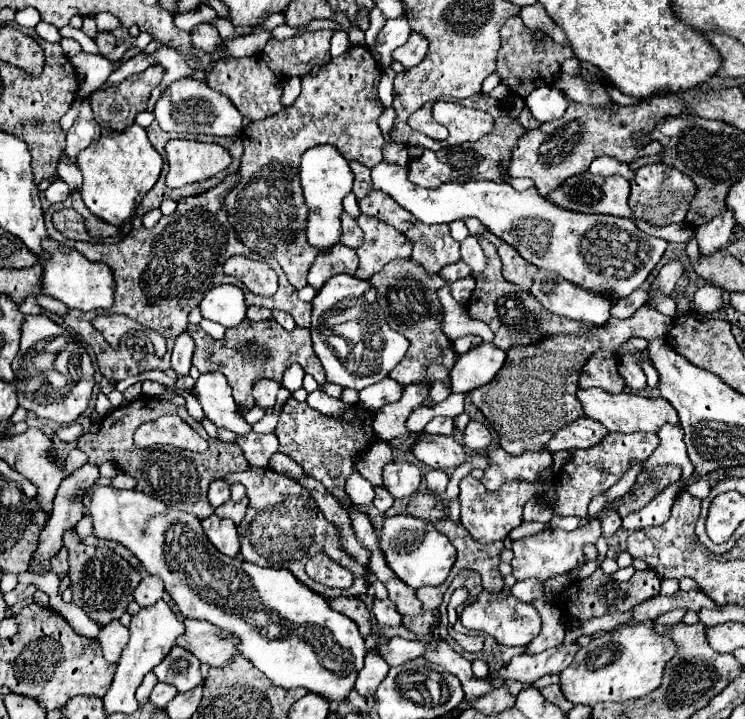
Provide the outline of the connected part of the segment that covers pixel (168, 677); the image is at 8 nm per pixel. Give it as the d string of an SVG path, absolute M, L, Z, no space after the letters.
M174 647L166 659L154 669L158 681L174 685L178 691L190 691L204 679L200 675L200 661L186 649Z

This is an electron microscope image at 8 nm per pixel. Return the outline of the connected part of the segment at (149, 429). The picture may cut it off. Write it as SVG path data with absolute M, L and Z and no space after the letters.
M164 415L164 417L158 417L156 421L140 425L134 433L134 441L138 447L152 447L158 443L158 445L172 445L188 451L208 449L208 441L202 439L178 415Z

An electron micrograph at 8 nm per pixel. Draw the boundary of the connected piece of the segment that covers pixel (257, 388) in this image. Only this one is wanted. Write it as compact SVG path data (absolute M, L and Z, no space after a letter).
M260 379L260 381L256 381L256 385L252 385L252 395L254 395L256 405L262 407L262 409L274 407L278 389L280 389L278 381L272 381L272 379Z

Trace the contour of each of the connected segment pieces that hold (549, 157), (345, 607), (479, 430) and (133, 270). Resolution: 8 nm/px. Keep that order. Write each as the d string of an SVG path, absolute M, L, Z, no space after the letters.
M684 93L682 95L654 95L646 101L640 101L636 105L622 107L614 103L608 109L596 109L592 105L580 105L580 103L570 103L566 113L556 119L556 121L546 121L538 129L524 131L524 135L516 141L512 149L512 165L508 173L512 177L530 177L536 183L536 189L540 195L552 193L552 189L560 187L568 177L586 173L590 163L596 157L608 155L618 161L630 163L636 159L638 151L632 141L634 131L652 131L654 125L662 117L672 117L672 115L690 115L688 103L694 93Z
M336 597L336 599L330 599L330 607L340 611L342 615L350 617L358 625L360 635L364 639L372 633L372 613L370 613L368 605L364 601L360 601L358 597Z
M470 421L464 429L464 445L474 451L484 451L492 443L490 429L480 421Z
M228 175L220 185L212 187L212 189L200 193L200 195L192 195L192 197L186 197L186 199L178 201L176 213L172 213L168 217L162 217L152 229L146 229L146 227L132 229L122 241L112 243L112 245L110 243L72 241L72 239L66 239L62 233L58 233L58 229L54 227L54 223L52 223L54 209L60 209L60 207L72 208L86 219L86 227L88 227L90 235L96 235L96 237L118 235L120 229L116 225L110 225L110 223L102 221L100 217L90 213L90 209L84 205L79 191L70 193L72 205L69 204L68 197L62 203L50 205L50 209L46 211L46 227L48 227L48 233L52 235L52 239L56 239L62 245L78 249L90 261L102 261L102 263L110 265L112 271L114 271L116 299L114 299L114 307L112 309L97 309L89 312L68 311L68 315L64 317L66 325L70 325L78 335L82 335L88 341L88 345L94 349L98 367L100 367L102 375L108 381L118 383L118 381L129 376L139 374L140 370L138 364L132 364L130 356L124 356L124 344L117 351L114 351L104 337L96 329L90 327L88 321L92 321L98 315L120 313L120 315L126 315L126 317L138 321L146 329L152 329L152 331L164 335L167 351L166 355L159 360L158 367L161 370L170 368L172 345L174 345L176 337L180 333L184 333L186 327L188 327L188 323L176 323L176 319L184 321L186 315L190 313L190 309L202 301L202 297L208 293L208 289L214 289L216 285L222 285L222 283L240 285L244 289L244 295L246 295L246 305L258 305L258 307L266 307L270 311L276 311L276 309L278 311L286 311L286 313L290 313L294 317L298 327L308 327L310 325L312 305L304 303L302 299L298 299L296 287L290 285L288 277L282 273L282 267L274 259L266 261L280 277L280 287L278 287L278 291L272 297L254 295L240 281L236 281L234 277L228 277L228 275L222 273L222 259L228 259L230 255L236 255L236 253L244 255L244 257L252 257L252 251L246 245L242 245L242 241L236 237L236 231L228 223L226 211L222 209L224 197L234 189L238 179L240 179L238 175Z

